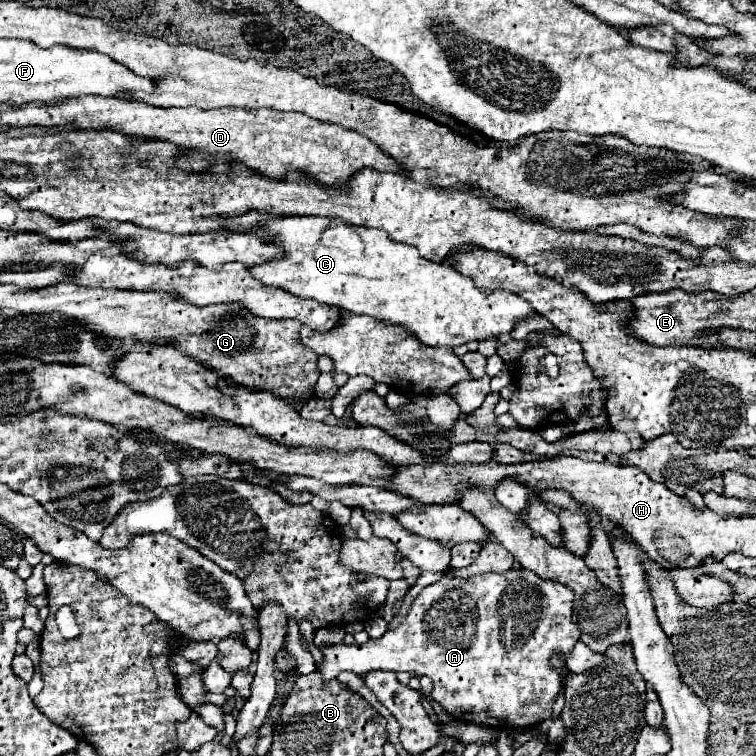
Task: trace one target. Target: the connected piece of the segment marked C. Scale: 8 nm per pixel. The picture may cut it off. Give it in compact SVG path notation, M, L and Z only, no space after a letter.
M254 211L224 219L224 225L230 231L262 237L284 247L284 259L250 267L262 283L356 315L404 323L410 333L430 347L456 347L510 333L516 321L534 313L522 297L508 291L486 295L448 263L432 263L420 257L414 247L394 243L382 229L358 227L332 217L262 219Z

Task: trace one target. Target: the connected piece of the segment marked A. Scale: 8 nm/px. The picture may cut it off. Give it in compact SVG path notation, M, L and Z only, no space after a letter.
M510 569L502 575L486 573L486 575L476 575L476 577L470 577L470 579L442 577L438 583L424 587L420 591L420 595L412 601L412 605L408 609L408 615L402 619L402 623L396 629L388 629L380 639L368 639L364 645L358 645L358 643L352 643L352 645L346 645L346 643L322 645L320 651L322 651L324 661L318 667L318 671L322 673L322 681L336 679L340 671L352 671L360 677L364 677L370 671L394 671L394 673L408 671L412 675L426 675L434 683L434 693L432 693L434 701L438 701L446 709L446 713L452 715L456 721L468 721L468 723L478 723L478 725L488 725L488 727L494 727L494 725L532 727L532 725L552 717L552 705L554 705L556 695L560 693L560 675L550 667L552 653L560 651L562 657L566 659L566 653L572 651L572 647L576 645L576 641L580 637L580 631L572 621L572 601L574 601L574 593L566 585L556 583L556 581L544 581L544 579L540 579L538 575L534 575L532 571L526 571L526 569L518 569L518 571Z

